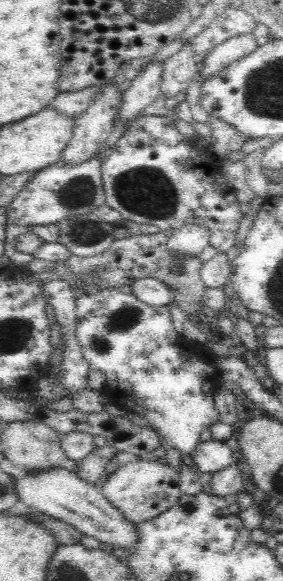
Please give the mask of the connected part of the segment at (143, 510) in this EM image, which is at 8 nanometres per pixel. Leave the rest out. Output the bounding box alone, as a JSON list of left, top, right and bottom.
[100,457,183,524]

